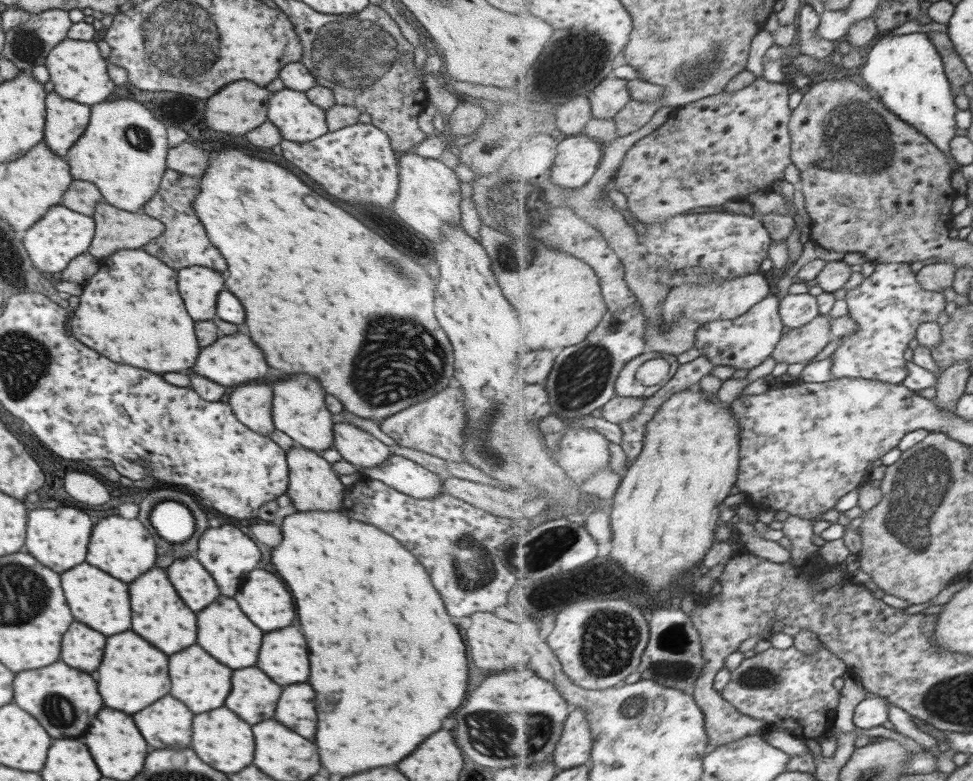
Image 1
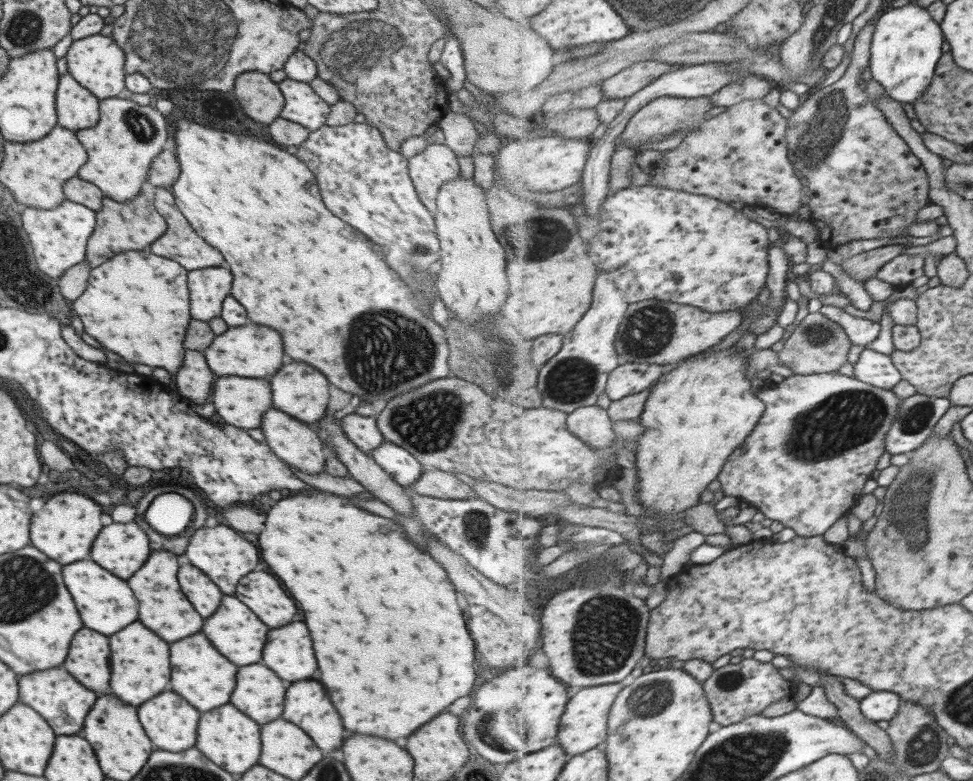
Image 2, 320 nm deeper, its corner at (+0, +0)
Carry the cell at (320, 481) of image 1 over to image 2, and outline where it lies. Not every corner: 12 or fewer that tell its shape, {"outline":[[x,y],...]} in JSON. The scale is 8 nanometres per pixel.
{"outline":[[269,407],[263,443],[298,471],[324,470],[323,442],[308,424]]}

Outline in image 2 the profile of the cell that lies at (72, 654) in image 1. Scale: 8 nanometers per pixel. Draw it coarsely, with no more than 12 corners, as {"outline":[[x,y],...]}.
{"outline":[[81,628],[61,668],[91,692],[109,686],[109,646]]}

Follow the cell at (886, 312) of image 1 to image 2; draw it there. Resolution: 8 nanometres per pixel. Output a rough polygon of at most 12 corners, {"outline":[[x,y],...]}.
{"outline":[[862,351],[854,377],[885,390],[903,379],[888,355]]}

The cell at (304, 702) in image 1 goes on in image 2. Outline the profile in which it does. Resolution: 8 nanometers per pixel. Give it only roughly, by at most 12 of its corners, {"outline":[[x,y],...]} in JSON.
{"outline":[[293,682],[283,720],[299,726],[319,750],[343,742],[341,720],[323,686]]}

